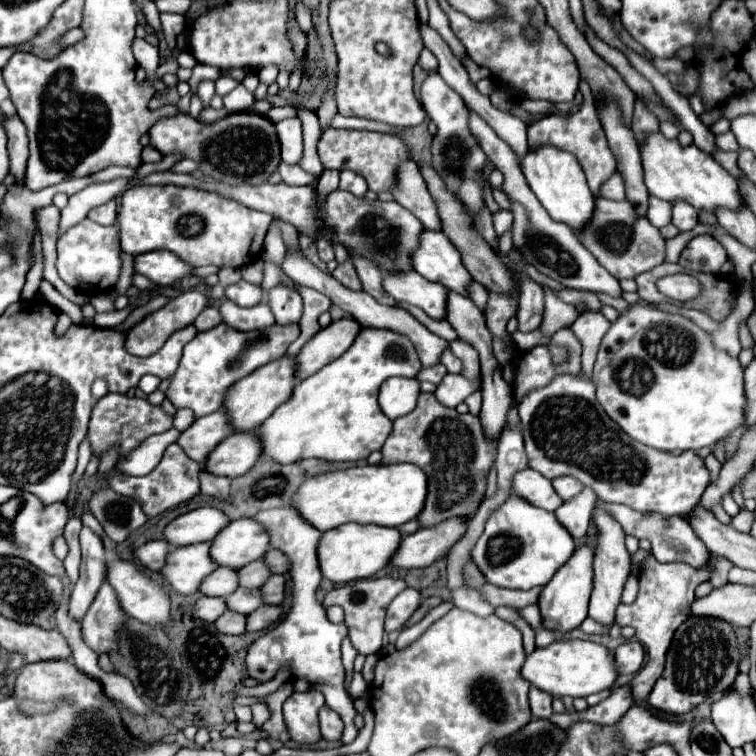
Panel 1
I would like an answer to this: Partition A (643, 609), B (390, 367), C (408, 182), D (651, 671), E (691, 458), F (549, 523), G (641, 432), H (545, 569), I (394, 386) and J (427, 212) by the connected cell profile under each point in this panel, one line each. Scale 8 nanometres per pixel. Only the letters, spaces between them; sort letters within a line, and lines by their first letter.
A D
B
C J
E
F H
G
I

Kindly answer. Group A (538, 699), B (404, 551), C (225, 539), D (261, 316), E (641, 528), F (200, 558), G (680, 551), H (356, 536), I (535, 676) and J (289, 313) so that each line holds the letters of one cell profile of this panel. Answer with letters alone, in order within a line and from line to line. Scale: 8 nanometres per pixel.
A
B
C
D
E G
F
H
I
J

